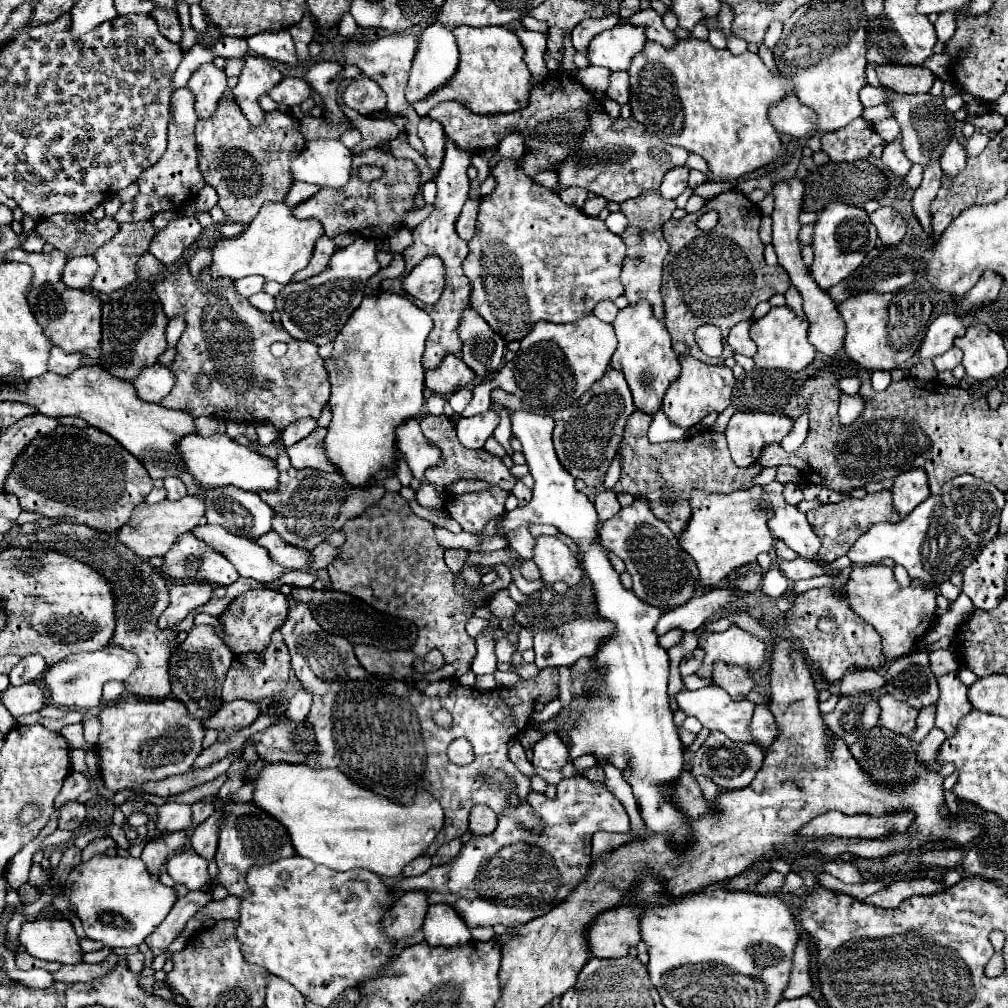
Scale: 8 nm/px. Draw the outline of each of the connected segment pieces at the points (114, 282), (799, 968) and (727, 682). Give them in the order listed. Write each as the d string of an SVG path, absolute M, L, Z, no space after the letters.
M130 222L130 224L122 224L118 234L114 238L110 238L104 246L100 246L96 252L94 252L94 258L98 262L98 270L96 270L96 276L92 278L92 290L96 292L114 292L116 288L122 288L124 284L130 284L132 280L136 280L136 274L134 274L134 262L140 254L144 254L148 250L148 244L154 236L156 228L150 224L150 222Z
M800 940L798 946L796 946L796 950L794 950L794 958L792 958L790 982L788 982L782 998L790 1000L790 998L800 998L800 996L804 996L804 994L810 994L810 990L812 990L812 980L810 980L808 964L810 964L808 944L806 944L804 940Z
M716 664L714 682L724 688L736 702L744 700L754 686L754 678L744 672L744 668L728 668L726 664Z

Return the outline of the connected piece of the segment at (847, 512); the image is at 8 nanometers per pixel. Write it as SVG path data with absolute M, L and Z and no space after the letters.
M882 490L878 494L868 494L866 498L860 498L860 500L844 498L838 504L822 504L810 510L806 516L808 516L810 526L814 526L814 532L818 534L822 542L822 548L818 552L820 554L818 560L822 562L834 562L836 558L844 556L850 550L850 546L858 540L858 536L868 530L868 526L878 524L878 522L900 522L902 520L892 506L892 492L888 490Z

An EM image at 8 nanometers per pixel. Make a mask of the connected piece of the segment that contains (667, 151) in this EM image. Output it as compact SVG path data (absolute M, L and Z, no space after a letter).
M592 112L592 130L588 130L582 146L576 154L556 168L560 182L554 188L558 192L564 186L582 186L588 192L604 196L616 204L636 198L646 190L658 190L662 178L668 170L684 166L690 152L686 148L676 148L670 144L662 144L656 136L644 132L644 126L634 118L618 118L616 122L610 116Z

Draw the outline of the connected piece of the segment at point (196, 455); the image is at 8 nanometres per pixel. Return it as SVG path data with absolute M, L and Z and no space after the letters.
M190 434L190 436L184 436L182 440L178 440L176 448L180 450L180 456L182 456L188 472L198 482L202 482L204 488L216 488L216 486L226 486L226 484L232 484L232 486L238 486L238 488L250 490L250 492L278 488L276 462L238 444L228 434L214 434L214 436Z

